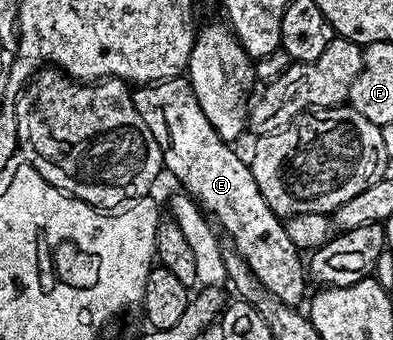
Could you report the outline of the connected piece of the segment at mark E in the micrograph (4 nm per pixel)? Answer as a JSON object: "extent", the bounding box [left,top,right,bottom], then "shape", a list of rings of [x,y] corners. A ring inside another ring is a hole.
{"extent":[132,78,310,305],"shape":[[[177,78],[162,80],[159,84],[145,84],[132,92],[132,101],[138,114],[142,114],[142,122],[146,122],[146,126],[150,126],[150,134],[154,134],[154,138],[162,150],[167,175],[169,172],[184,187],[181,189],[215,221],[219,231],[225,237],[234,240],[238,254],[246,260],[254,277],[262,282],[262,286],[270,294],[276,295],[288,305],[299,305],[301,303],[299,300],[303,298],[308,284],[310,285],[305,257],[300,257],[303,256],[301,249],[296,248],[294,242],[290,242],[290,237],[286,235],[284,220],[276,216],[274,210],[270,210],[266,198],[262,198],[262,190],[258,190],[258,182],[254,182],[254,174],[249,161],[245,157],[243,160],[232,149],[235,147],[229,141],[218,138],[214,126],[210,126],[210,118],[206,118],[206,114],[202,114],[200,100],[194,94],[191,82],[186,78]]]}

